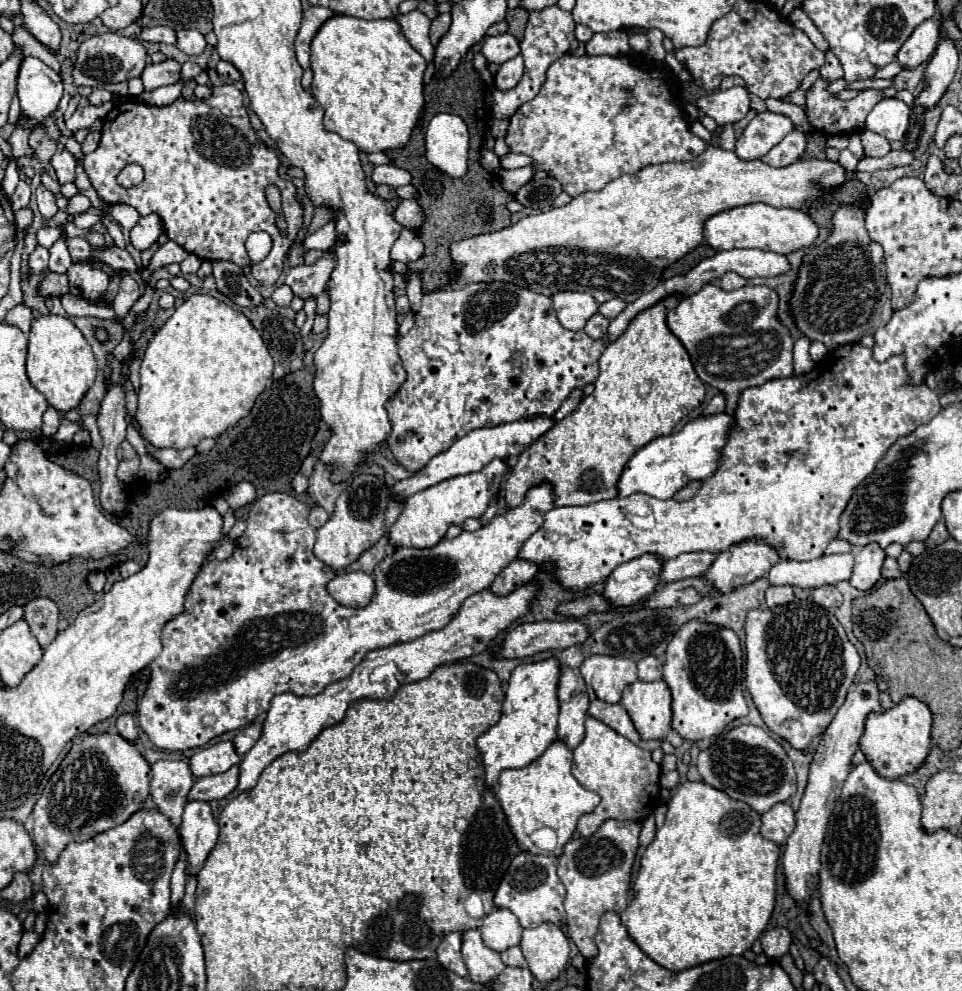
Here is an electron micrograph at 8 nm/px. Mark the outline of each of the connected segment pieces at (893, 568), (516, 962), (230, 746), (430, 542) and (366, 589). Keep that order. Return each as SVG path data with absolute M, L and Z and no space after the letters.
M886 557L884 567L882 567L882 577L884 577L884 579L896 579L896 577L900 577L900 575L902 575L902 573L898 571L898 563L896 563L896 559Z
M510 947L510 949L502 951L500 955L502 955L504 965L510 965L510 967L522 967L522 969L526 967L526 959L524 959L520 947Z
M220 741L216 745L210 745L210 747L194 753L190 757L190 767L192 767L192 773L200 779L200 777L224 773L232 765L238 765L240 761L242 761L242 757L236 753L234 743Z
M494 459L486 467L482 467L478 473L458 475L452 479L446 479L438 485L432 485L404 501L404 509L398 517L398 521L390 527L390 543L394 547L434 547L444 535L448 525L462 525L468 517L480 517L494 495L500 491L504 477L508 475L510 467L504 459Z
M362 571L340 573L328 581L326 589L344 607L366 607L374 595L374 579Z

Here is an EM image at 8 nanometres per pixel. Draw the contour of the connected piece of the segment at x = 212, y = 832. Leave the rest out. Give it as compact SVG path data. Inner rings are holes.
M188 801L182 815L182 843L188 851L188 873L196 875L204 865L204 859L218 841L218 823L212 815L212 807L206 801Z

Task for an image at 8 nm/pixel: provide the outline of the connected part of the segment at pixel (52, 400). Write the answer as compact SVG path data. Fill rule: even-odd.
M44 315L32 321L28 333L28 379L46 397L46 401L60 413L74 409L96 379L96 361L90 345L80 329L66 317Z

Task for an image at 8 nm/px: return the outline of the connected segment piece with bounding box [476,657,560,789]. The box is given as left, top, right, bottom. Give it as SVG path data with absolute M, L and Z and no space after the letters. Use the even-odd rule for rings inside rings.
M554 657L538 663L522 663L512 671L512 677L506 685L502 717L484 735L480 735L476 743L484 763L486 787L492 789L498 783L500 771L526 767L528 763L538 759L552 741L556 741L556 723L560 709L556 697L558 679L560 663Z

